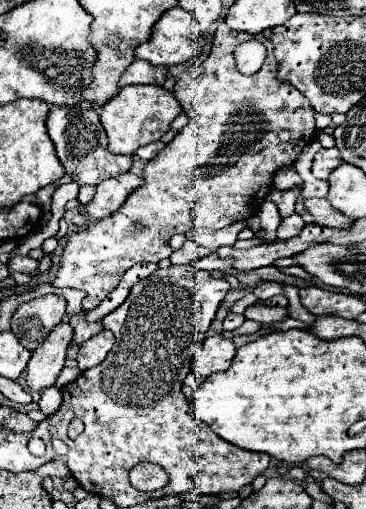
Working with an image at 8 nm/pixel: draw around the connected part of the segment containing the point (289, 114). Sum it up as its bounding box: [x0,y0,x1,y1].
[53,24,315,312]

